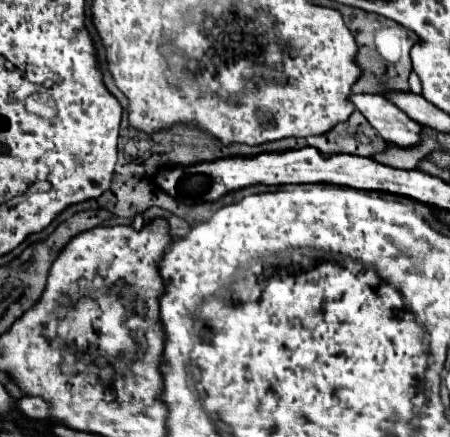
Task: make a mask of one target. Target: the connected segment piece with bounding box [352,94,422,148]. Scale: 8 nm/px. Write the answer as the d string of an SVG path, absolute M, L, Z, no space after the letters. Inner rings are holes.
M352 94L354 106L366 116L370 126L388 142L398 148L414 148L422 144L422 126L416 124L406 112L384 96Z

